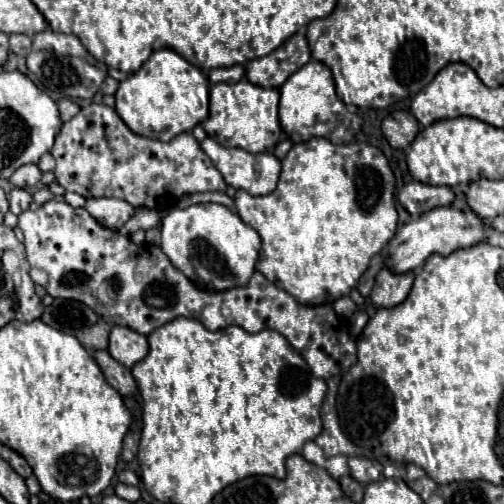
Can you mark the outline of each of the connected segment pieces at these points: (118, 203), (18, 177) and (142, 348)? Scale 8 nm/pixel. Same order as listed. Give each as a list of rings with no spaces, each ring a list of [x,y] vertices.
[[[88,198],[84,208],[98,224],[112,230],[120,230],[134,214],[134,208],[126,200],[116,198]]]
[[[26,164],[26,166],[20,166],[12,176],[10,176],[10,182],[16,186],[16,188],[32,188],[40,182],[40,168],[36,164]]]
[[[114,326],[110,332],[108,352],[122,366],[132,368],[136,362],[140,362],[148,354],[148,338],[130,328]]]

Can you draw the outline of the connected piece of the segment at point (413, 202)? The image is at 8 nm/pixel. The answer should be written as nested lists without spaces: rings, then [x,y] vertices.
[[[422,182],[404,184],[398,192],[400,204],[412,214],[412,218],[420,216],[420,212],[428,212],[428,208],[450,206],[456,198],[454,188],[450,186],[428,186]]]

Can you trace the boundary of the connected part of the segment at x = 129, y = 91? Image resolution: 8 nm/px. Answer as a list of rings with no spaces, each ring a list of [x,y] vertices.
[[[164,48],[152,52],[138,72],[120,82],[114,108],[134,134],[170,142],[180,132],[188,132],[208,118],[208,88],[210,82],[200,68],[188,64],[178,52]]]

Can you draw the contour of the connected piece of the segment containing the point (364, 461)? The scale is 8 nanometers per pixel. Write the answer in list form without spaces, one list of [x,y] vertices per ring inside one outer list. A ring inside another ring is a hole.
[[[349,457],[350,476],[361,484],[369,484],[379,479],[382,466],[365,457]]]

